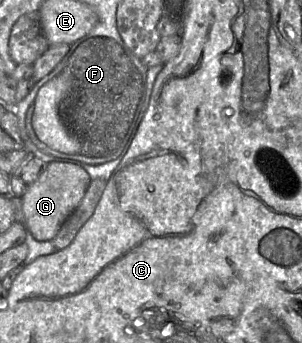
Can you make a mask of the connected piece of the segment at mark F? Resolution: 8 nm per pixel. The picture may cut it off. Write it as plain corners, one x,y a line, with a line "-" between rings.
89,33
70,45
66,55
66,65
61,75
67,75
70,88
59,104
59,116
70,134
82,147
79,154
69,154
66,159
75,159
88,165
99,165
122,156
128,150
137,129
144,117
146,100
147,69
142,60
136,57
125,43
117,45
104,37
89,36

